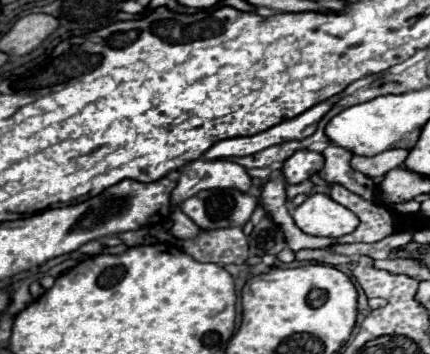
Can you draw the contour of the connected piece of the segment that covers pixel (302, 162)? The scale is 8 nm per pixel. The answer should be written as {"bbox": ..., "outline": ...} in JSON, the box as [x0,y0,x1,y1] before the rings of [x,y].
{"bbox":[283,150,323,184],"outline":[[[299,150],[291,158],[285,160],[283,176],[285,176],[287,184],[301,184],[301,182],[309,180],[313,174],[317,174],[321,164],[323,164],[323,156],[319,152]]]}

